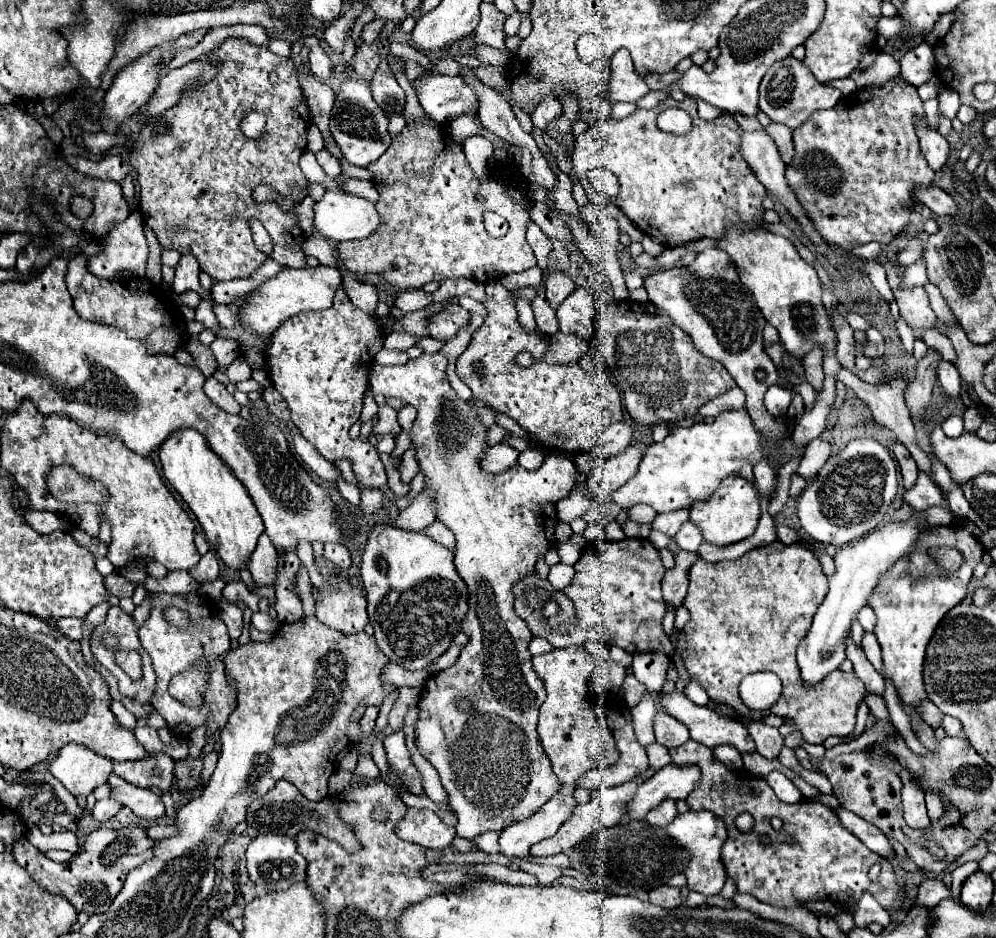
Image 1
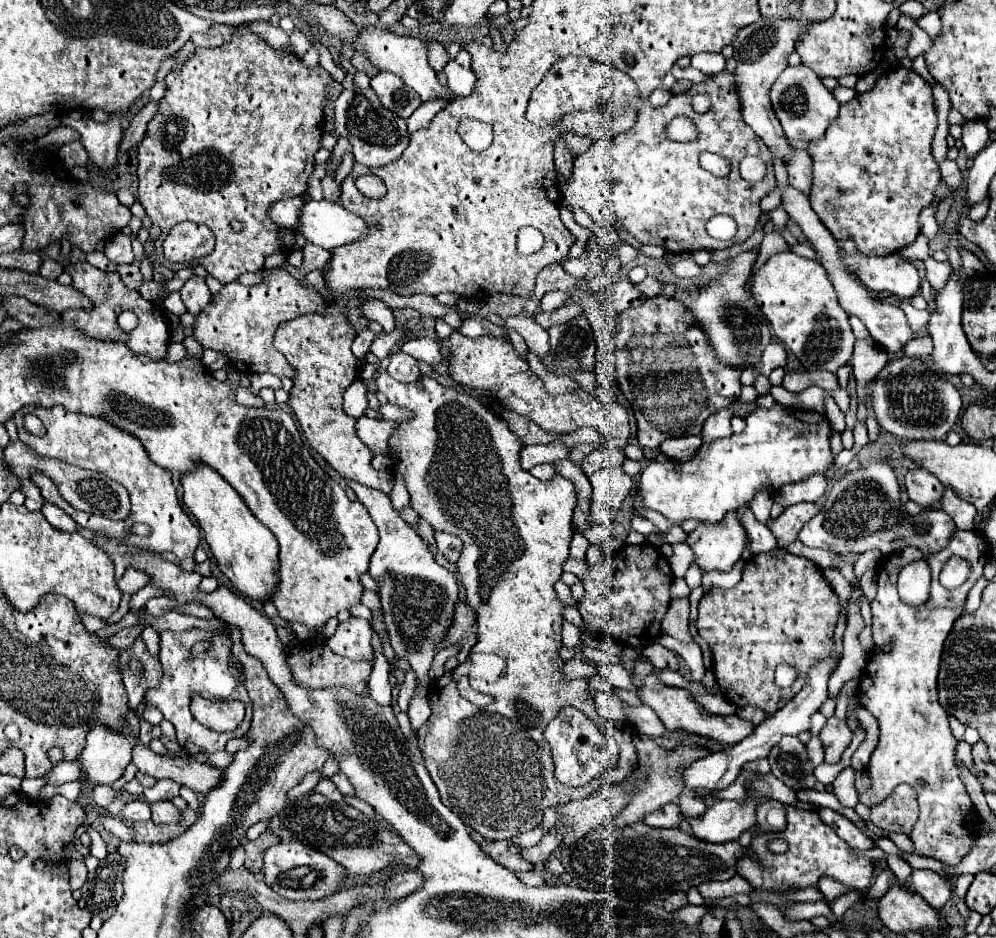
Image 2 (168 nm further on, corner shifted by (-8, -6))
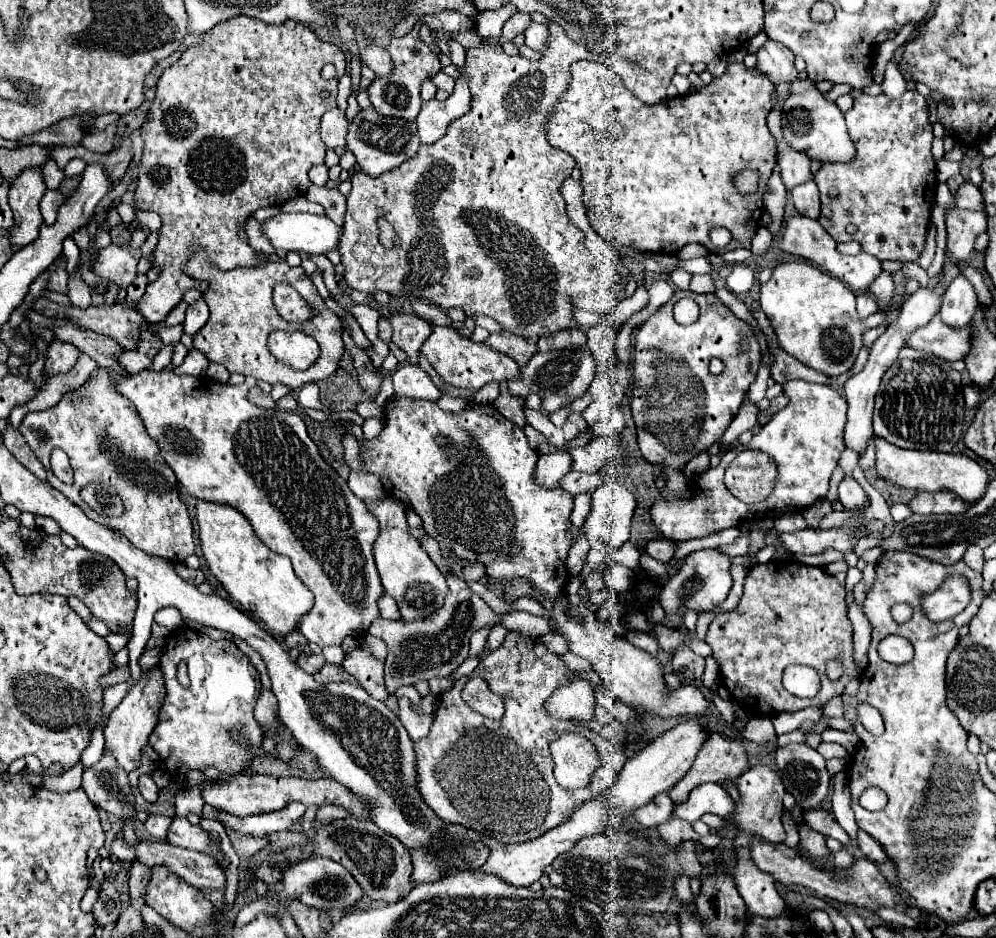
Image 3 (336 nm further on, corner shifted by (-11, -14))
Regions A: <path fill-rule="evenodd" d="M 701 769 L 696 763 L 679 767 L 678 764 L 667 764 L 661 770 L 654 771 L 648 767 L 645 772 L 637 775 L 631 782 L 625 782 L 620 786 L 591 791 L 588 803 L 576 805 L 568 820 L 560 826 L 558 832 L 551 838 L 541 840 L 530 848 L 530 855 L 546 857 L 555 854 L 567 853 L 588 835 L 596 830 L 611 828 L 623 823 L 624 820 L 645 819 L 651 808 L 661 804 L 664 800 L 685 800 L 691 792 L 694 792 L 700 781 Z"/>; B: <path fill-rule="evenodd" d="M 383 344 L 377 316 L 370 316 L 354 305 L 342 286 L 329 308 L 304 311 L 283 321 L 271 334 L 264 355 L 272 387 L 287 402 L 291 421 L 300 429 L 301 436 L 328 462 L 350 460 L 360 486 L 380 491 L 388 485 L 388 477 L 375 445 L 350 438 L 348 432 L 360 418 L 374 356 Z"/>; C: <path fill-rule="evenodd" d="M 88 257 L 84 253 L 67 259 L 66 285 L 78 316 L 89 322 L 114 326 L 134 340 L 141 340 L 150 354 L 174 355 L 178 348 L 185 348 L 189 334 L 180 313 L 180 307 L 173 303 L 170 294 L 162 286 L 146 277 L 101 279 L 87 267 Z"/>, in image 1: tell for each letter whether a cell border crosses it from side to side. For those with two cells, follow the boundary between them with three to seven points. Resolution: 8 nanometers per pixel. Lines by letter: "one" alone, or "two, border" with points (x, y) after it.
A: two, border (655, 772), (637, 788), (635, 794), (627, 803), (624, 815), (626, 819)
B: one
C: one

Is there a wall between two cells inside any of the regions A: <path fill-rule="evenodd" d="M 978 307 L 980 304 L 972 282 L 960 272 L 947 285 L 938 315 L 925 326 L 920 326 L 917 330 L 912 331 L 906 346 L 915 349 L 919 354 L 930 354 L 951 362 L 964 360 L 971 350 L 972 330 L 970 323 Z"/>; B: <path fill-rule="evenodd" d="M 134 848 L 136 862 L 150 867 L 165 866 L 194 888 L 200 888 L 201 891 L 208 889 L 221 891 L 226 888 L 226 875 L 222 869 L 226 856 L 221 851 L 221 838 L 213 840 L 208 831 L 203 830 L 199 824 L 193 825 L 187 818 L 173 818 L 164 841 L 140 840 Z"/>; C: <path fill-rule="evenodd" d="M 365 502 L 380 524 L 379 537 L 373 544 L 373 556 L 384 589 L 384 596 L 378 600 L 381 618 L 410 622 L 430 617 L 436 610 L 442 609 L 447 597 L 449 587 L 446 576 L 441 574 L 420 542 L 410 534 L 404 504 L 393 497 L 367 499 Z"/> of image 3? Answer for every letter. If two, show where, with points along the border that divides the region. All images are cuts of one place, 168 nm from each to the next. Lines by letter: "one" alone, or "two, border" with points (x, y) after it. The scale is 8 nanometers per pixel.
A: two, border (937, 315), (952, 328), (962, 328), (967, 324), (969, 325)
B: two, border (165, 840), (178, 847), (207, 853), (221, 867)
C: two, border (384, 594), (386, 593), (393, 598), (398, 607), (399, 615), (402, 618)

